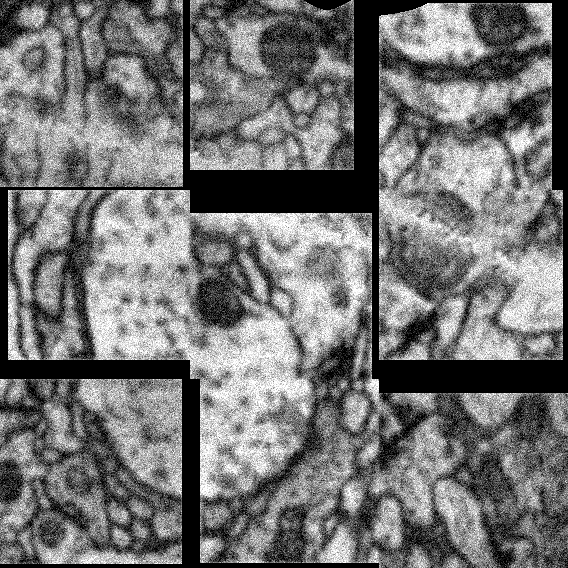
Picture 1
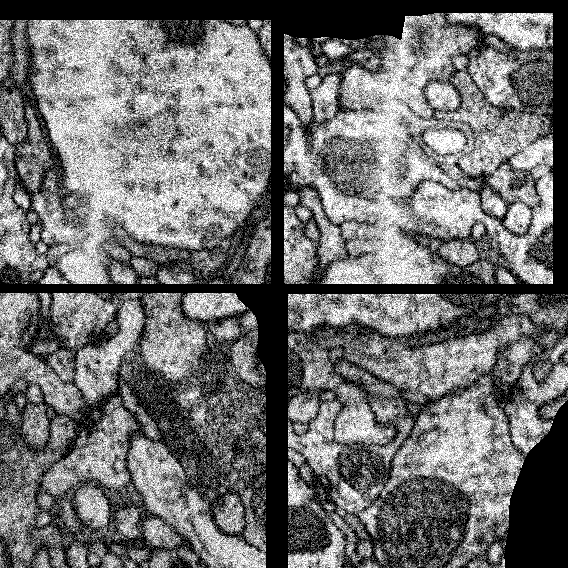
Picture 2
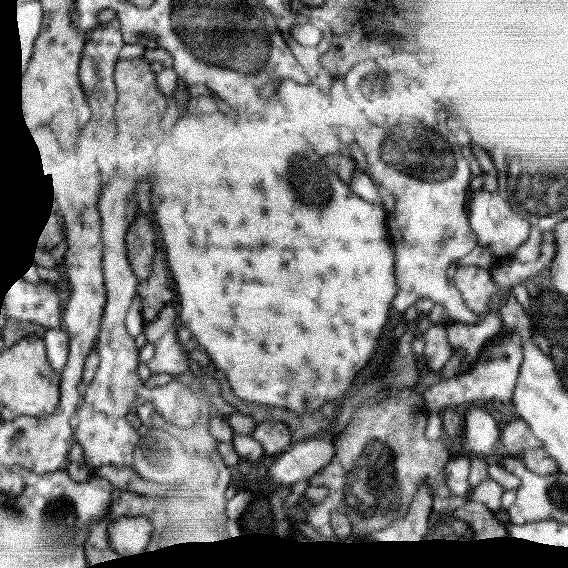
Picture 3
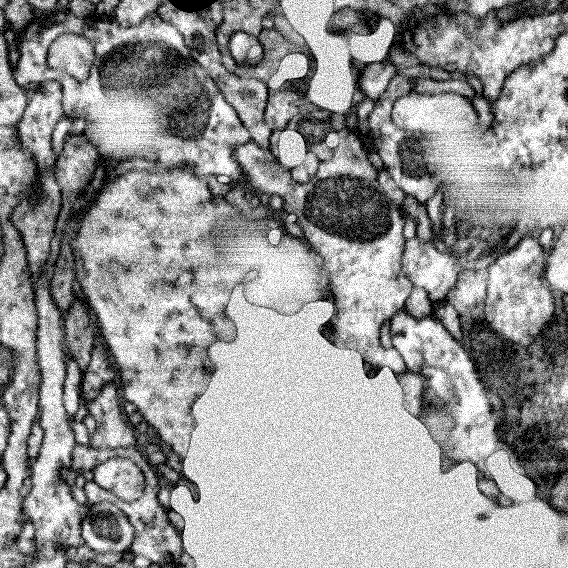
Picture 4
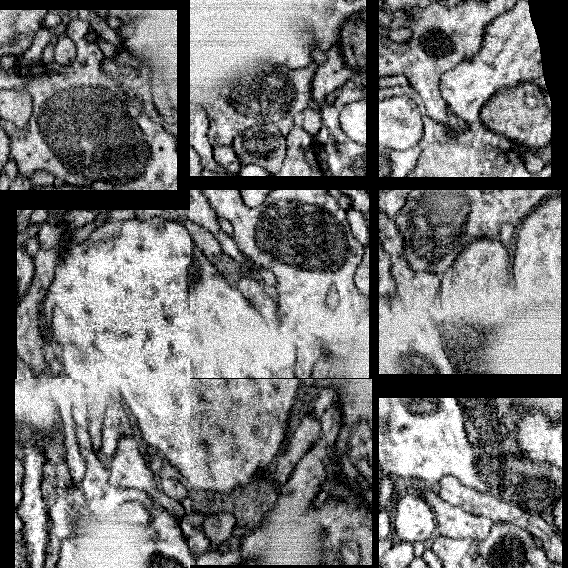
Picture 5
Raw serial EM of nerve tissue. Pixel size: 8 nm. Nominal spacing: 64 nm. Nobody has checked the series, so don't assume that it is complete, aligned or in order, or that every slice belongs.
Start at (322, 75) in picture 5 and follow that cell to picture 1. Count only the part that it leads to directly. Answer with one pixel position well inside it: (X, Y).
(304, 99)

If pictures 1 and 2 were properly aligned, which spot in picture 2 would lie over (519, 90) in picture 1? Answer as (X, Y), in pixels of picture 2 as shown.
(497, 348)

